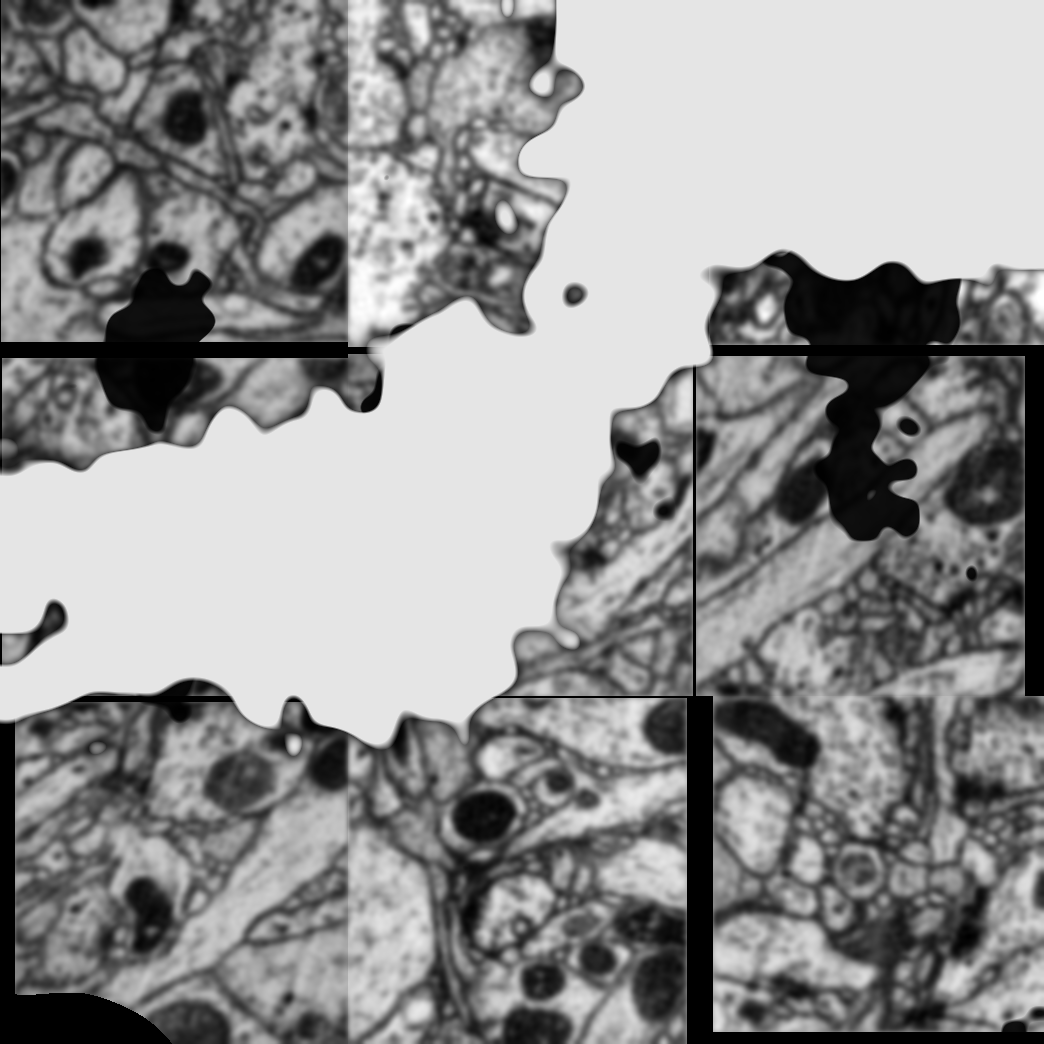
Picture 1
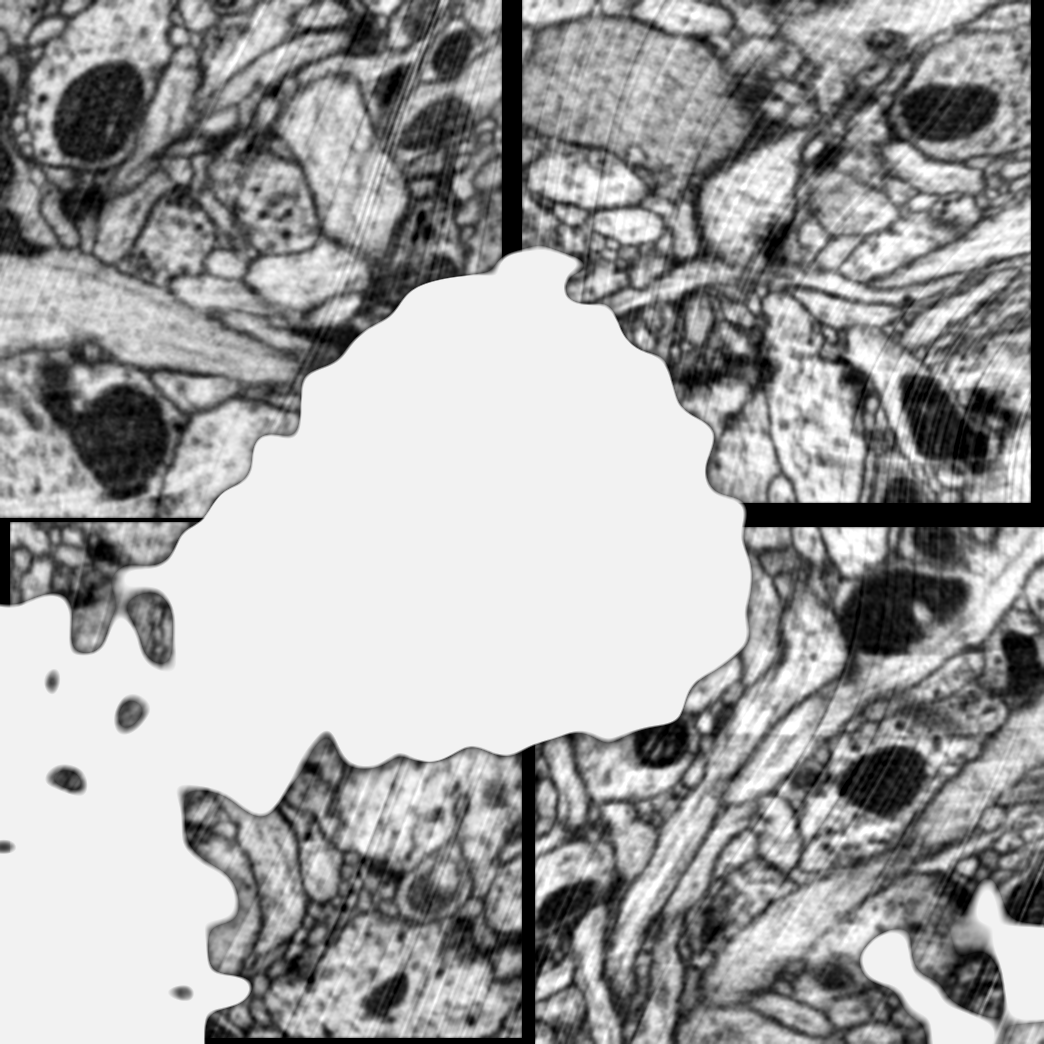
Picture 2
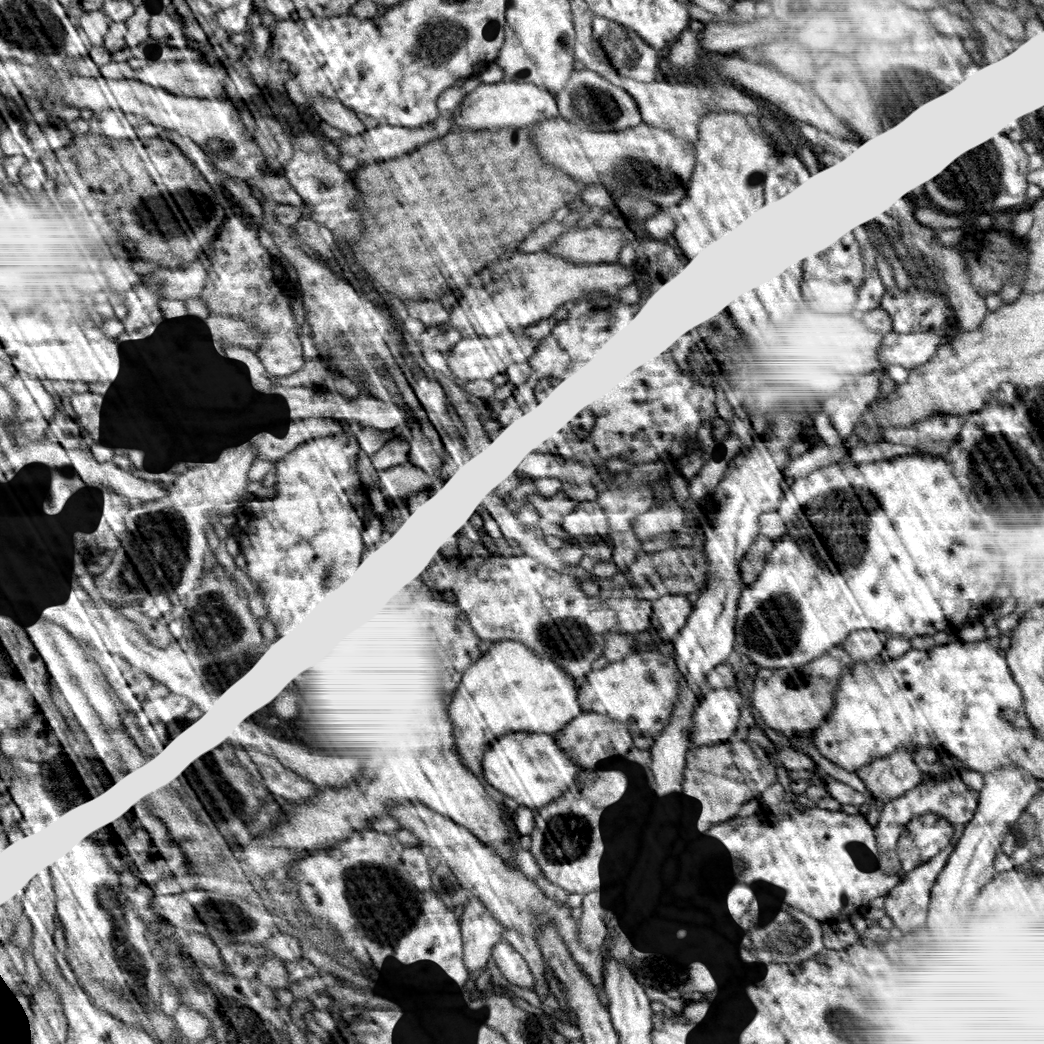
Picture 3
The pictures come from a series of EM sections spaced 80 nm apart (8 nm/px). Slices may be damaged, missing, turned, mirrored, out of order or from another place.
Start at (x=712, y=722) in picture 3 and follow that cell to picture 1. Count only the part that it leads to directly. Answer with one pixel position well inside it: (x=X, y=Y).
(x=87, y=63)

